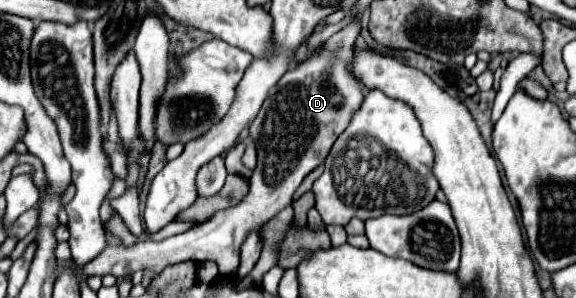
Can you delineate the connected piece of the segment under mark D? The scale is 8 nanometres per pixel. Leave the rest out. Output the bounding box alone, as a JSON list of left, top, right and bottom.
[82,16,364,278]

